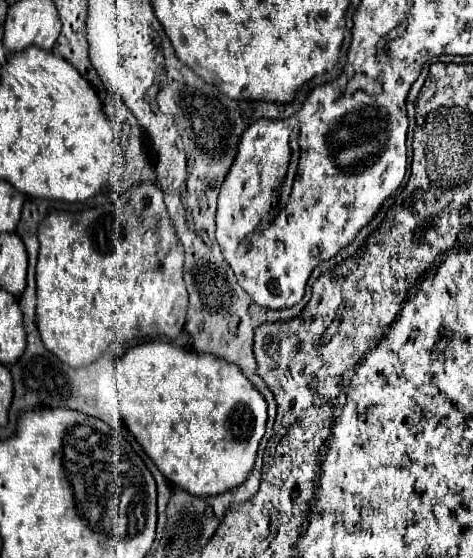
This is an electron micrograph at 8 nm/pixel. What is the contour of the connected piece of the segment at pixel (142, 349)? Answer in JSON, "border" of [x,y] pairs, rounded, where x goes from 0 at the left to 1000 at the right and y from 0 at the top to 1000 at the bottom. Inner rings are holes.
{"border":[[[311,613],[260,634],[245,649],[241,674],[262,763],[370,875],[408,889],[450,889],[522,860],[543,821],[543,799],[560,778],[564,731],[560,713],[510,674],[497,652],[353,613]]]}

